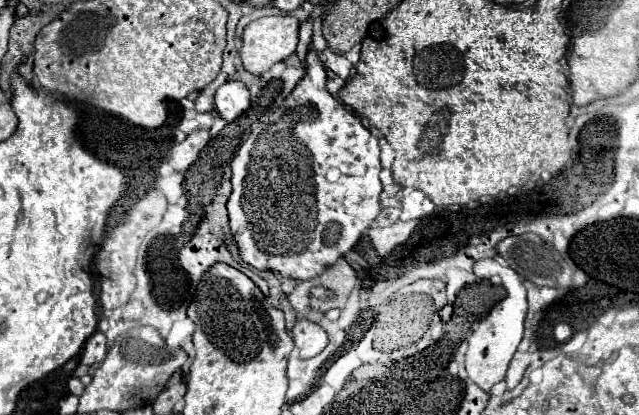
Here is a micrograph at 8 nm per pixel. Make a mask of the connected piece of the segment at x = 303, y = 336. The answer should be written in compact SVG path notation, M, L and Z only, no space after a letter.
M298 320L294 324L294 328L290 330L292 338L294 338L294 344L300 352L300 358L310 358L310 356L316 356L324 346L326 346L326 332L310 322L310 320Z

